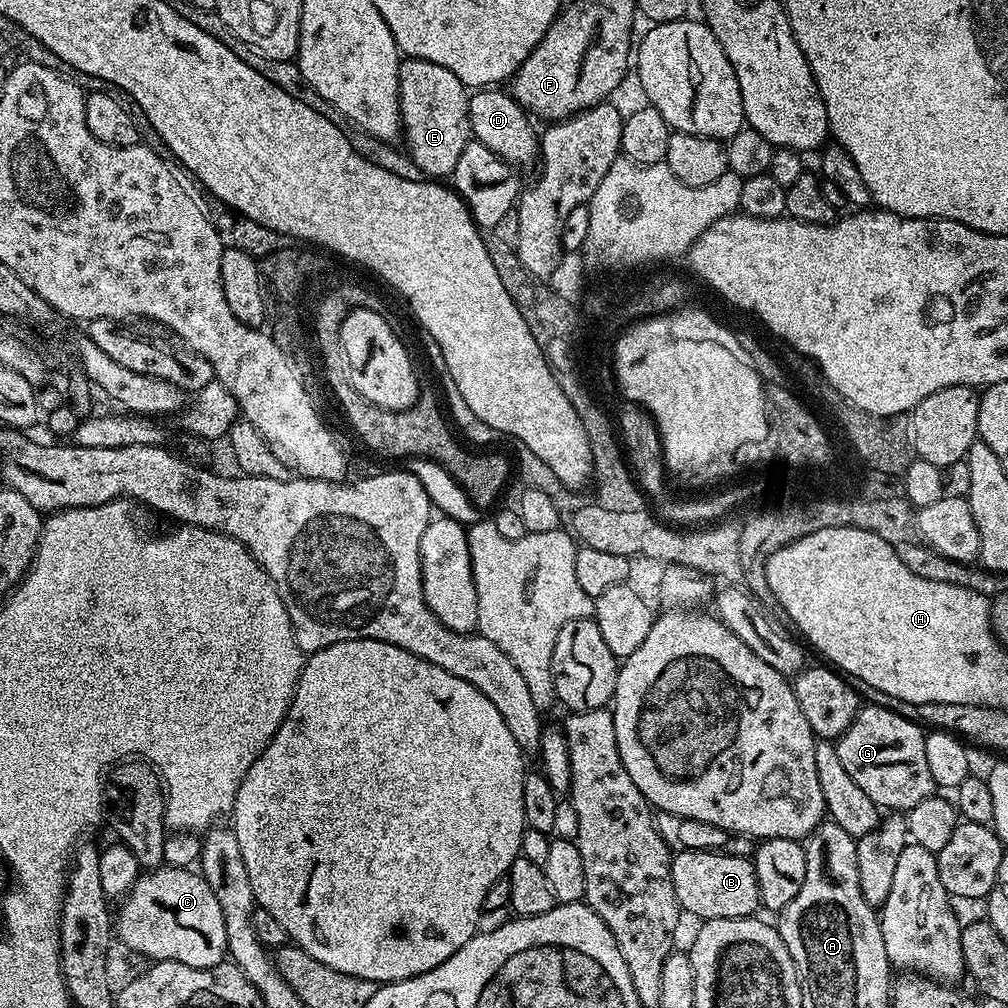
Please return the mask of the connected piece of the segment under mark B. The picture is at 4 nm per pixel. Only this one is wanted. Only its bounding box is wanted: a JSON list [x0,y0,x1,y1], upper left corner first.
[672,851,761,921]

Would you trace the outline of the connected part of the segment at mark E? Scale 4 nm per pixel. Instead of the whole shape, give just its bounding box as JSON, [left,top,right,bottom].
[400,58,473,178]

